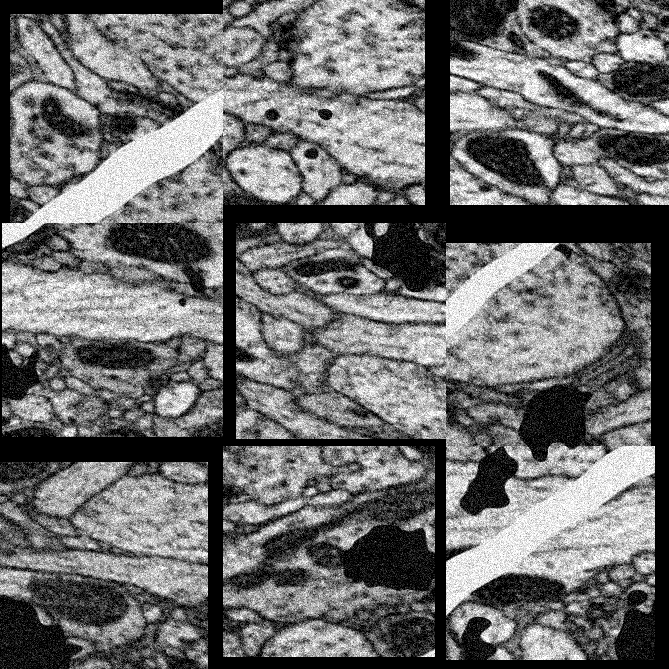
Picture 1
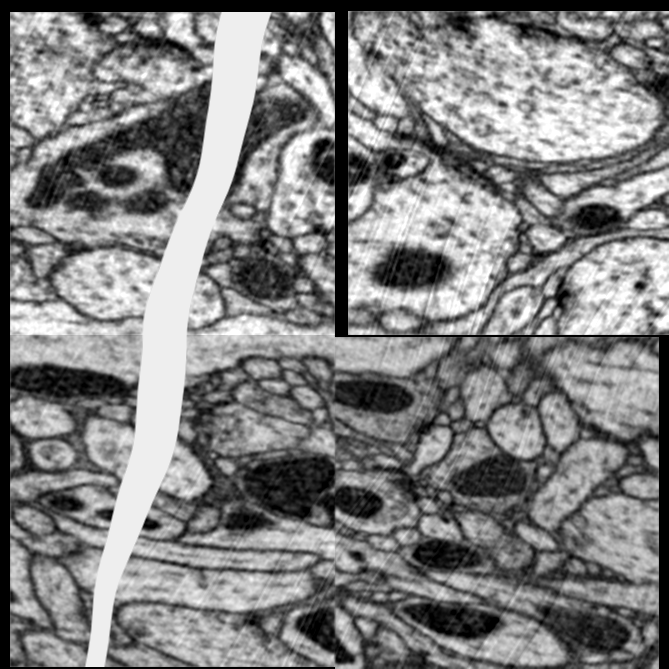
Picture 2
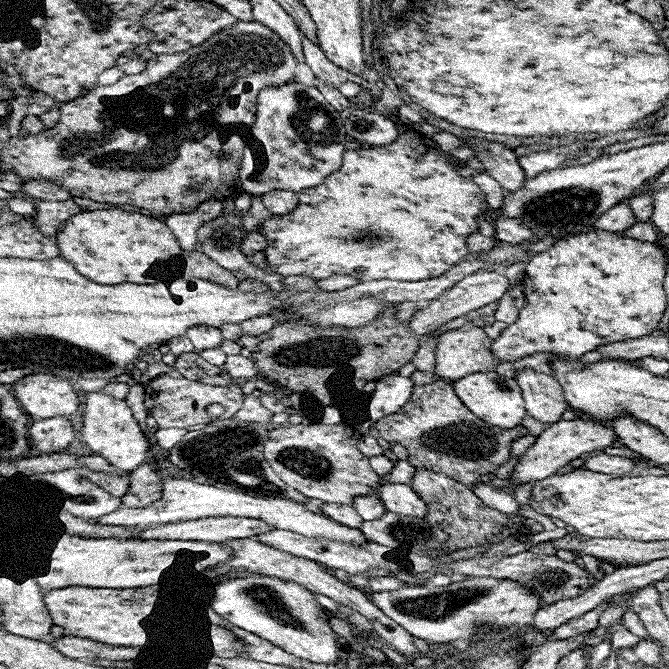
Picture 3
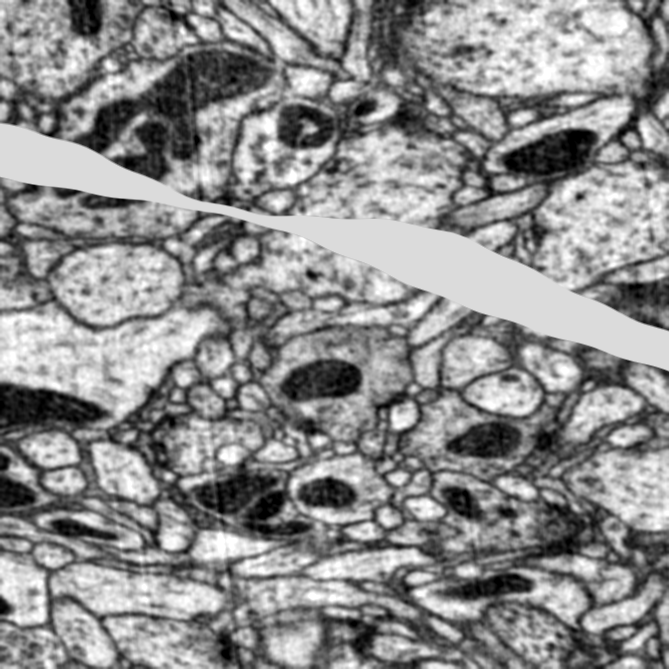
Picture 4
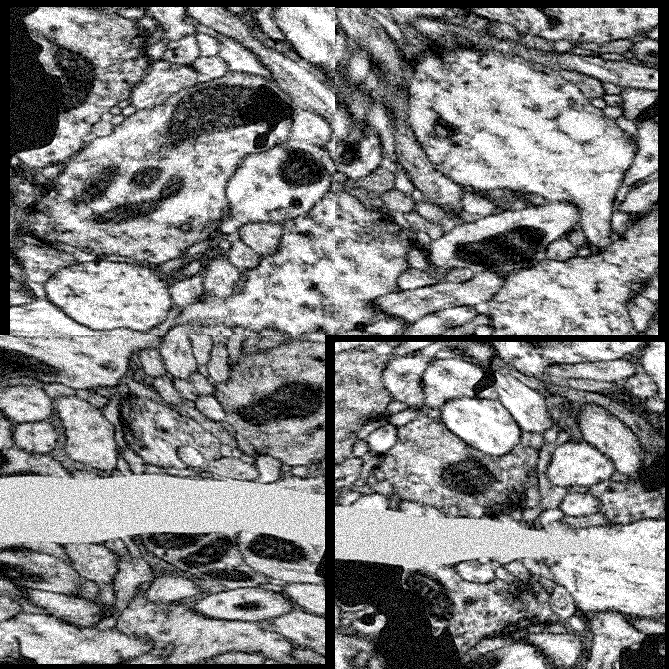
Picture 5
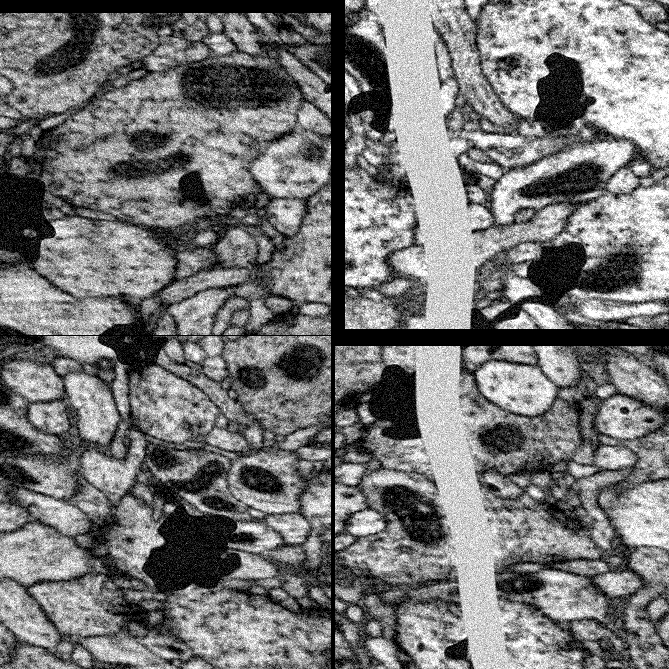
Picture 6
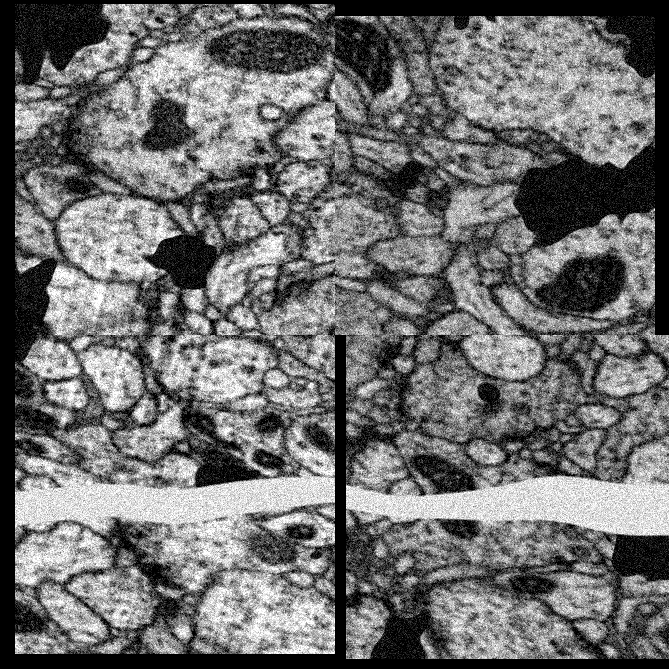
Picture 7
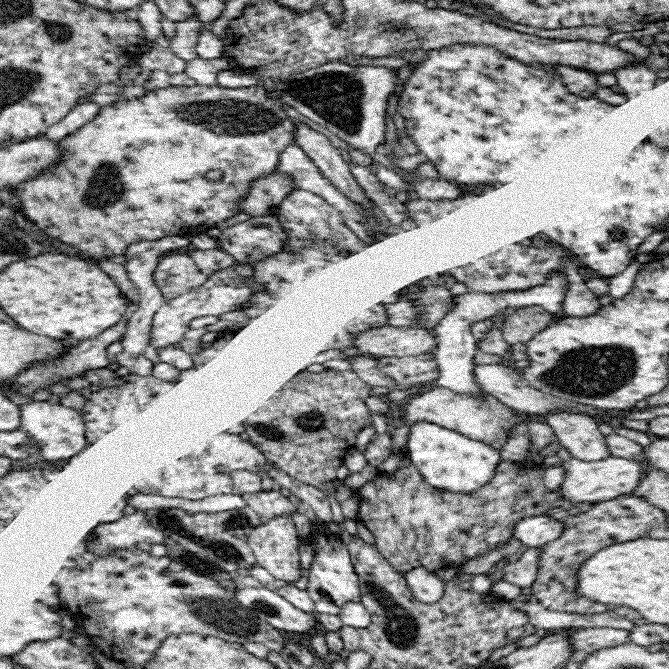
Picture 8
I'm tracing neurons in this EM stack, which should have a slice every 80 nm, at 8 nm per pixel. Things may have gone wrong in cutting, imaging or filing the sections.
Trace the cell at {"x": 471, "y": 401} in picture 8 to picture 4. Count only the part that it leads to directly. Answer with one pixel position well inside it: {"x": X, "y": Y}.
{"x": 467, "y": 357}

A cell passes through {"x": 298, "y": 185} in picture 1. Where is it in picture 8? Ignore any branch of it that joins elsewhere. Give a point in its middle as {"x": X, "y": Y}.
{"x": 451, "y": 461}

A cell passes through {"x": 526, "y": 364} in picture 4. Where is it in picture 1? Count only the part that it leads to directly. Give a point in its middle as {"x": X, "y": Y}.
{"x": 321, "y": 172}

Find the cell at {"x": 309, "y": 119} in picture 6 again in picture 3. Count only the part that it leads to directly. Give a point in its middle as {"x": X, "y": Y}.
{"x": 318, "y": 61}

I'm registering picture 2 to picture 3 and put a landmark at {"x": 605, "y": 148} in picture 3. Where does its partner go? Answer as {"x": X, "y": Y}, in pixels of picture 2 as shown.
{"x": 621, "y": 171}

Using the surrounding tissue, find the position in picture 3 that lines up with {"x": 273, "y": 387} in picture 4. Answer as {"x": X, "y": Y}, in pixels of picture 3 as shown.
{"x": 259, "y": 358}

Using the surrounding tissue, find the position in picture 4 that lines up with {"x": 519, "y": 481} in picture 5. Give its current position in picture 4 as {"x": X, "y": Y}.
{"x": 549, "y": 431}

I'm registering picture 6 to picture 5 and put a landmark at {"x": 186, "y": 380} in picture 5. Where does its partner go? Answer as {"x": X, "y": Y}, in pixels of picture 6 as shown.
{"x": 199, "y": 346}

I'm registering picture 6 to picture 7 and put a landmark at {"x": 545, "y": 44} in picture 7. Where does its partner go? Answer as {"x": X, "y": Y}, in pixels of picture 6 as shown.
{"x": 586, "y": 30}

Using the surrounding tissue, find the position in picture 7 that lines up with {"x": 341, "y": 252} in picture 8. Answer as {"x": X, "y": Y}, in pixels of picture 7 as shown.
{"x": 363, "y": 196}

